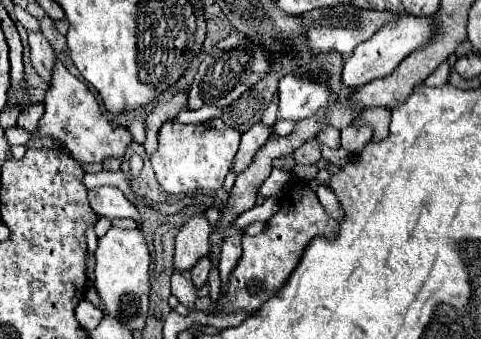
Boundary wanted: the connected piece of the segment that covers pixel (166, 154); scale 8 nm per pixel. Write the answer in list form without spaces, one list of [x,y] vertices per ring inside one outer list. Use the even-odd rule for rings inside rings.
[[[211,119],[199,125],[181,125],[167,121],[159,129],[159,147],[149,157],[155,177],[165,193],[193,193],[197,189],[215,191],[223,185],[227,171],[235,163],[241,133],[227,127],[221,119]]]

